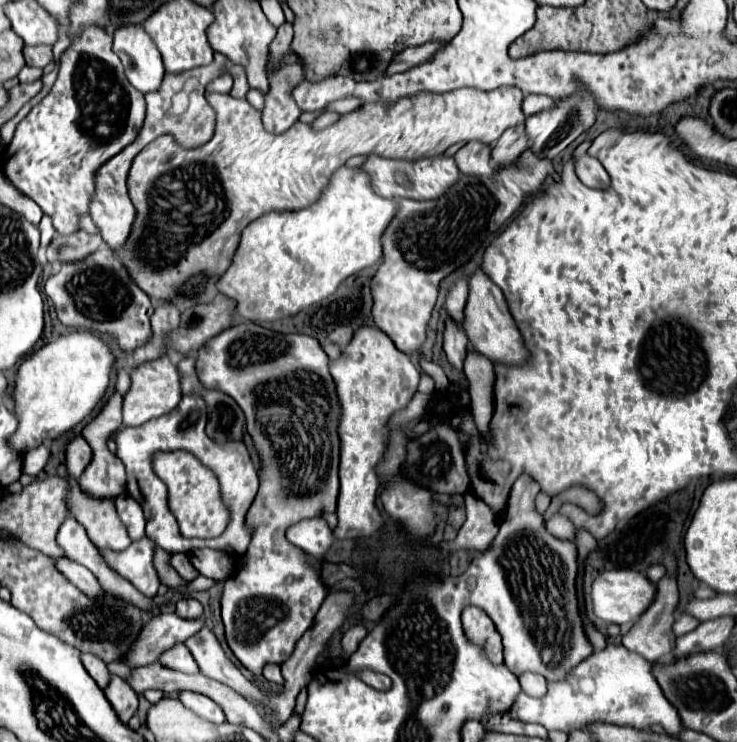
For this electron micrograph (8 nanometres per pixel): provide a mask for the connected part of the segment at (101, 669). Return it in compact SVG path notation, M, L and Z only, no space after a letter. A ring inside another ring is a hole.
M82 654L82 664L86 668L86 672L96 680L96 684L100 688L106 688L110 682L110 672L106 668L106 662L102 662L102 658L98 658L96 654Z

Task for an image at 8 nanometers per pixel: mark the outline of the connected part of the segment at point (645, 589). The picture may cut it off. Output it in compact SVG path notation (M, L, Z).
M608 570L602 572L592 582L592 608L598 618L602 618L608 624L626 624L638 620L638 616L650 606L654 600L654 586L650 580L634 570Z

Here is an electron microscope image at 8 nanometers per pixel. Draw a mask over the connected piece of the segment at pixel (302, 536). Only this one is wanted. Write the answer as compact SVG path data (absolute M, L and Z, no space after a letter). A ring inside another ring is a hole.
M320 518L302 520L290 526L288 542L318 558L330 550L330 528L326 522L320 522Z

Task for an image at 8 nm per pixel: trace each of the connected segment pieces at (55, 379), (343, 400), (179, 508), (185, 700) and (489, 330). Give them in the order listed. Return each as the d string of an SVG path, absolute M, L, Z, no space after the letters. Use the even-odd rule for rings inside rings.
M88 330L58 336L28 356L18 368L16 376L14 404L18 430L14 438L10 438L10 444L16 450L26 452L42 442L62 436L86 420L108 390L114 362L116 358L112 356L108 344Z
M362 326L344 348L338 360L330 362L330 374L336 384L340 400L340 496L338 496L338 526L336 538L376 536L382 528L380 512L376 510L378 474L376 466L384 458L390 440L390 420L396 412L404 410L418 390L420 372L408 354L402 354L382 330L376 326Z
M156 452L152 458L154 472L168 486L170 510L178 518L180 532L184 538L214 538L220 534L220 528L226 528L228 510L220 500L220 486L212 470L202 466L192 454L180 452Z
M182 692L182 694L180 694L180 702L182 702L188 710L192 710L196 716L200 716L200 718L204 718L204 720L208 720L208 722L222 724L222 722L226 720L224 714L222 714L222 708L220 708L214 700L206 698L206 696L202 696L202 694Z
M478 270L470 278L468 286L470 286L470 294L468 294L468 302L464 309L463 326L471 344L493 363L499 362L504 366L522 366L524 362L528 362L530 352L508 310L502 290L482 270Z

